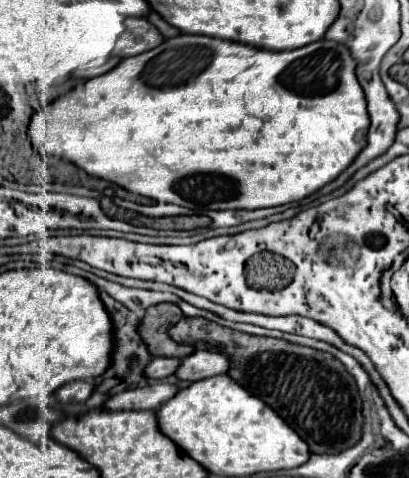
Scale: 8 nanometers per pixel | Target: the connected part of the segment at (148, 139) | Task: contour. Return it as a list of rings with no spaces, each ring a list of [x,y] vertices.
[[[179,34],[145,54],[121,60],[119,66],[115,66],[111,72],[97,76],[57,98],[49,110],[37,112],[29,124],[29,136],[41,154],[67,158],[69,162],[83,168],[87,174],[115,182],[129,192],[147,196],[157,202],[185,206],[191,210],[259,210],[303,200],[313,192],[321,190],[325,184],[333,182],[345,168],[351,166],[351,162],[359,156],[359,150],[365,148],[367,130],[369,114],[365,92],[357,80],[357,60],[351,56],[345,44],[319,40],[297,50],[271,52],[239,42],[195,34]]]

